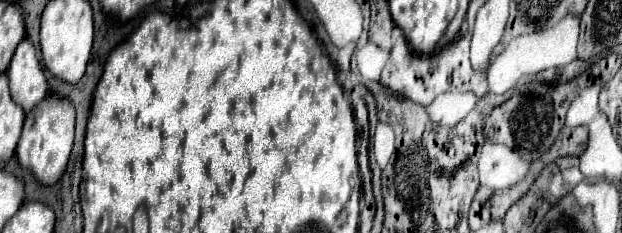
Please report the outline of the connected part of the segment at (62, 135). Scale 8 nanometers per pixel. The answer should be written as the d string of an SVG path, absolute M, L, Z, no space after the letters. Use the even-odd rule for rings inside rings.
M50 92L46 100L42 100L38 108L34 108L34 112L26 114L16 156L24 168L30 168L34 172L38 182L54 184L66 170L72 142L74 142L74 104L68 98Z

